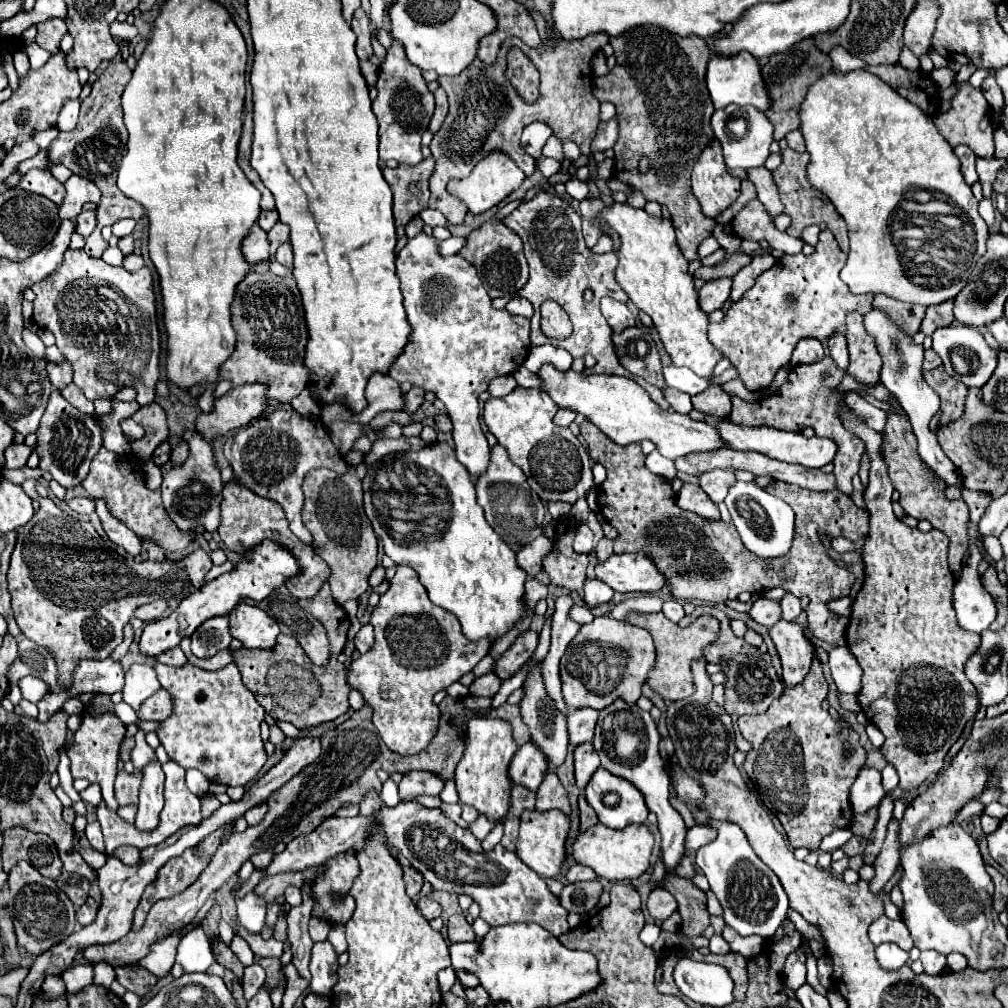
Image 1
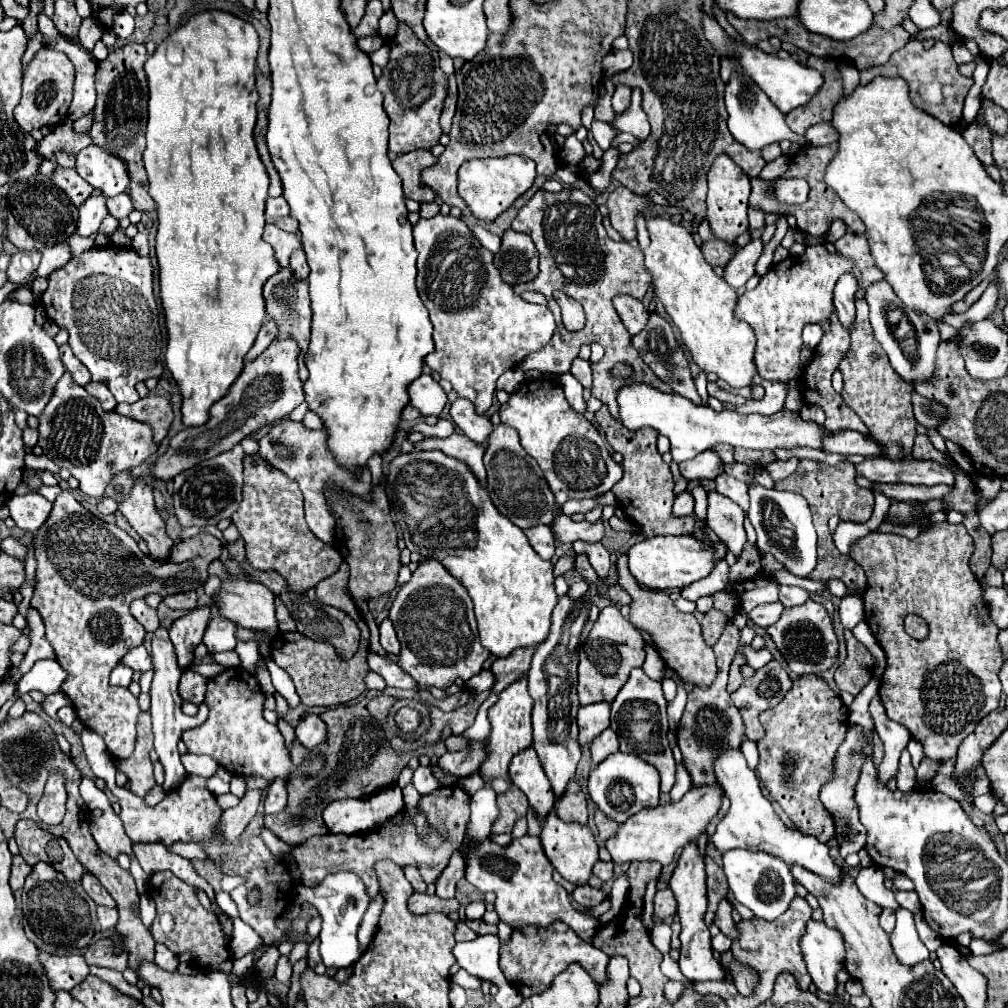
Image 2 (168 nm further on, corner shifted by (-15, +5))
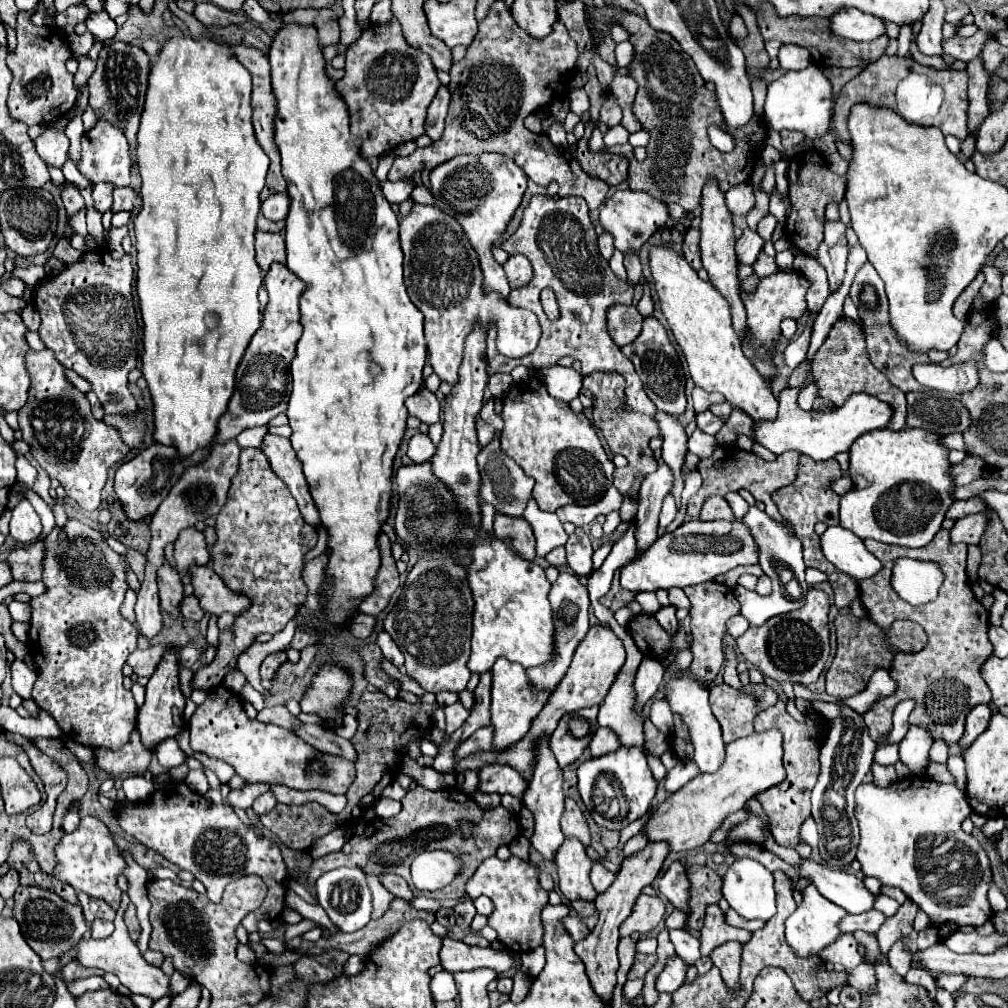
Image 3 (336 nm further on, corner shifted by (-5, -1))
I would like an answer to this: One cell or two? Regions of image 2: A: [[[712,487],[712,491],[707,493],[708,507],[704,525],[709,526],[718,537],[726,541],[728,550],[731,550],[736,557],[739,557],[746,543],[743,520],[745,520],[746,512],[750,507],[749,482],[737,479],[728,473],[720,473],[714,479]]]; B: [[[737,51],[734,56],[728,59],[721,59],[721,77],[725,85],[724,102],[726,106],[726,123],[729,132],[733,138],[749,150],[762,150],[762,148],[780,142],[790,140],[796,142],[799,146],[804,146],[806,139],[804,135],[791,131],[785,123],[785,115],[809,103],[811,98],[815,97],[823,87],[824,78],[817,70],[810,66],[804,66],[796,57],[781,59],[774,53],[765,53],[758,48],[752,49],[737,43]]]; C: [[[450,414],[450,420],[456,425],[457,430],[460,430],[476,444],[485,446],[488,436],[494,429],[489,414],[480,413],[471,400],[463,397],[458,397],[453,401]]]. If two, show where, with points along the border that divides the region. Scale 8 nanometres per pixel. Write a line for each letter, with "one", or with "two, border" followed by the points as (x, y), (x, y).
A: two, border (713, 487), (732, 499), (745, 513)
B: two, border (726, 83), (735, 70), (745, 72), (758, 85), (767, 98), (785, 114)
C: one

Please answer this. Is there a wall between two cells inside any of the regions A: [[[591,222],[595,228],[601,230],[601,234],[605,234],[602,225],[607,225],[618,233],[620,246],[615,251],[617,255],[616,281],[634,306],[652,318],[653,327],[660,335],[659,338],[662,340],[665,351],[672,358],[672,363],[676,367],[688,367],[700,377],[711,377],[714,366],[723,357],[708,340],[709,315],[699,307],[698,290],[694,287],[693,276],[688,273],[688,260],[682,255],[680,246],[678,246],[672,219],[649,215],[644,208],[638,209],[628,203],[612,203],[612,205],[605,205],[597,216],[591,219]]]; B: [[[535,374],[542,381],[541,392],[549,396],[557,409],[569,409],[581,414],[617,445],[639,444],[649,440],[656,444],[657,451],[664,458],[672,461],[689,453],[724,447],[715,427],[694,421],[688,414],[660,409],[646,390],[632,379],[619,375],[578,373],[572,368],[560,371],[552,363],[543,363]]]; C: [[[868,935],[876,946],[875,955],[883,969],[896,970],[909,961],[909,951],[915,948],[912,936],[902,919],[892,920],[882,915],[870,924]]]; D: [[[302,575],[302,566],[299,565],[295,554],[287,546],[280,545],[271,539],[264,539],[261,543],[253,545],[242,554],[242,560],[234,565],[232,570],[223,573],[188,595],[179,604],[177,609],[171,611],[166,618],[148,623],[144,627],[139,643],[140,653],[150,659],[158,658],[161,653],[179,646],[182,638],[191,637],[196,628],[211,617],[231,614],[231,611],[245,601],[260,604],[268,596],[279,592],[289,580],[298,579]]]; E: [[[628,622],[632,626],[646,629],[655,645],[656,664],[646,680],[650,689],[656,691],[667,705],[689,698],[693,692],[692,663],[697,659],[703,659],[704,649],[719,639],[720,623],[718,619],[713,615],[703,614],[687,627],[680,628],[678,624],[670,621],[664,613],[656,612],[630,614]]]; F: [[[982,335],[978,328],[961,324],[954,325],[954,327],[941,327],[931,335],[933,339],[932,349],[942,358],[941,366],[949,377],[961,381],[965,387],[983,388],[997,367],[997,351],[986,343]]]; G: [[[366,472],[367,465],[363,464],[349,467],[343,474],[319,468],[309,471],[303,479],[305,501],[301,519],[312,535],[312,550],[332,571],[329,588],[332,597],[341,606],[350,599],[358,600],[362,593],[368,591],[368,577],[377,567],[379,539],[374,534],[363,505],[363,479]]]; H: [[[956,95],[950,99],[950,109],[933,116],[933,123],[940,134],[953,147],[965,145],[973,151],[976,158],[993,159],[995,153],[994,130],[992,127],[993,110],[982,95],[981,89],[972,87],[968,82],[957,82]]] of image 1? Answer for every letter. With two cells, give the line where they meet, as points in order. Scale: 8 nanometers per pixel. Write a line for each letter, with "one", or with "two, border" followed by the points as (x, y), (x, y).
A: one
B: one
C: two, border (876, 946), (881, 942), (892, 942), (908, 952)
D: one
E: one
F: one
G: one
H: one

